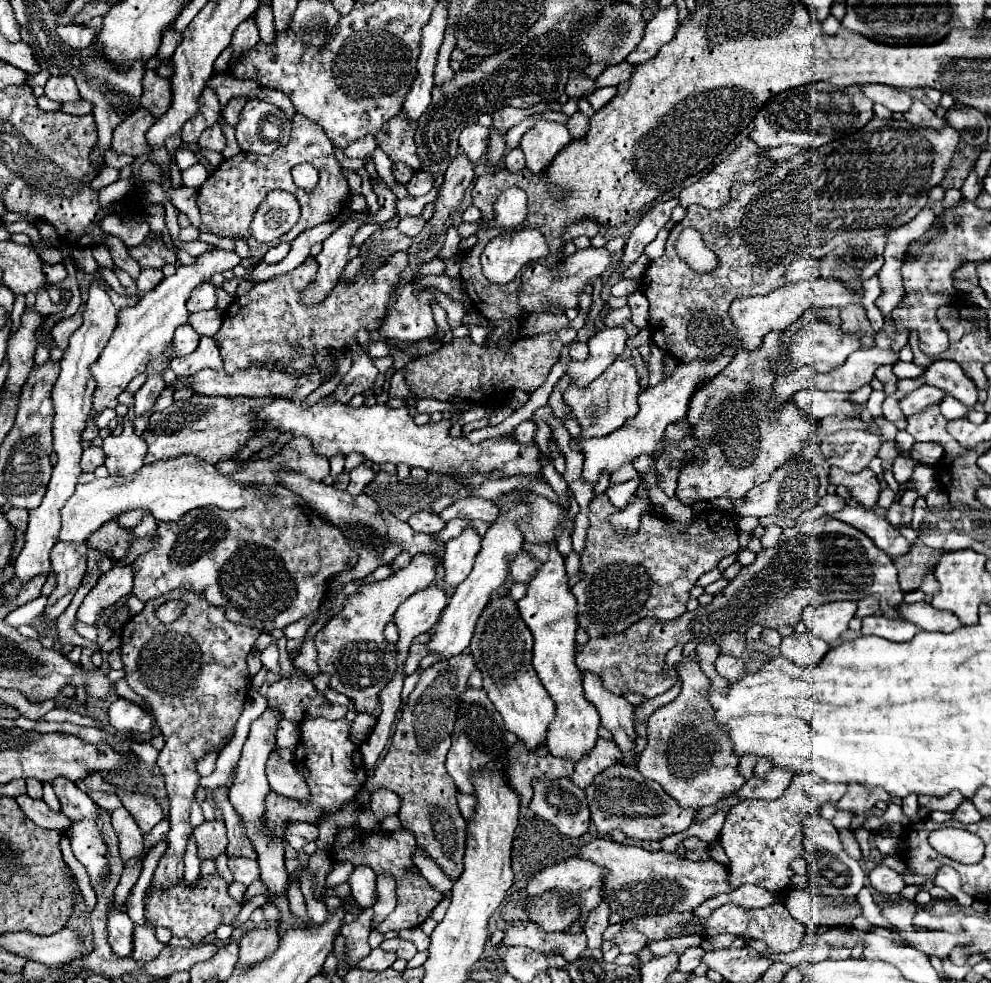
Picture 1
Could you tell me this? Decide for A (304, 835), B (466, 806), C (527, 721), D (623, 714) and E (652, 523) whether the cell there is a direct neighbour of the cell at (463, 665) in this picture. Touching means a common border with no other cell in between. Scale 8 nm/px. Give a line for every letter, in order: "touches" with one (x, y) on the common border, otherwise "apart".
A: apart
B: touches (460, 809)
C: touches (473, 657)
D: apart
E: apart

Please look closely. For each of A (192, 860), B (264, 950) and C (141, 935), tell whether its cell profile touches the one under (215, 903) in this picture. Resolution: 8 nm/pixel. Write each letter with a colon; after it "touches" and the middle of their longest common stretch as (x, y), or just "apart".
A: touches (190, 885)
B: apart
C: touches (151, 920)

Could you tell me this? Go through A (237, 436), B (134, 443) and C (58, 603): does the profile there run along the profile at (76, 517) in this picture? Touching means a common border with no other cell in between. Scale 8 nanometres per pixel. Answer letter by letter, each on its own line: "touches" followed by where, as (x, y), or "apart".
A: touches (180, 455)
B: touches (125, 478)
C: touches (71, 541)

